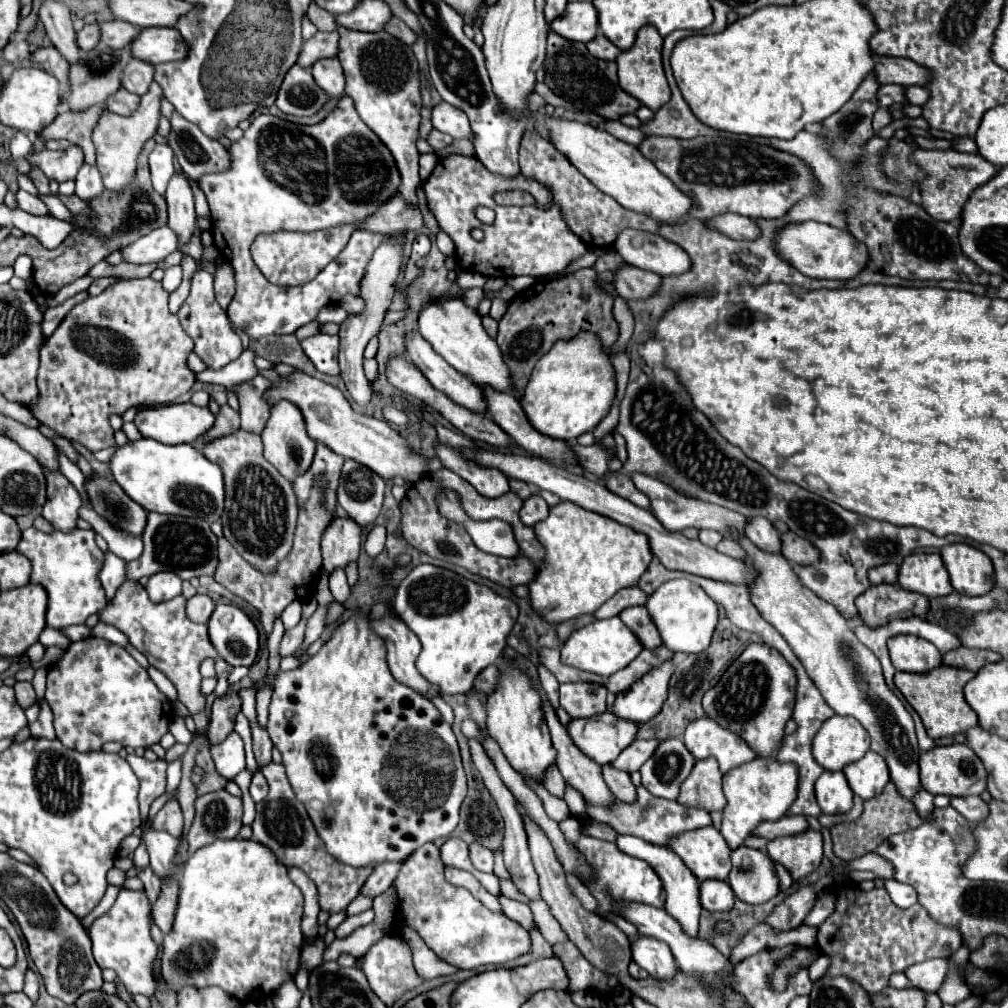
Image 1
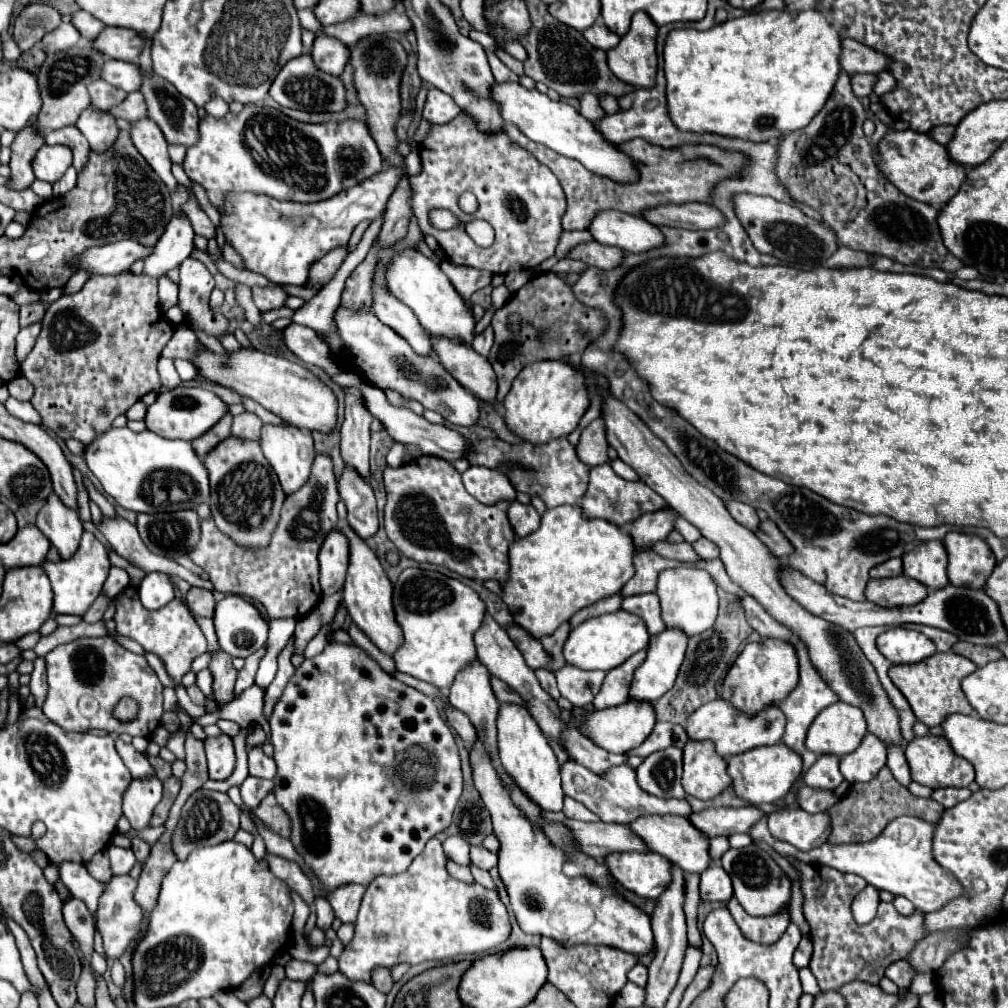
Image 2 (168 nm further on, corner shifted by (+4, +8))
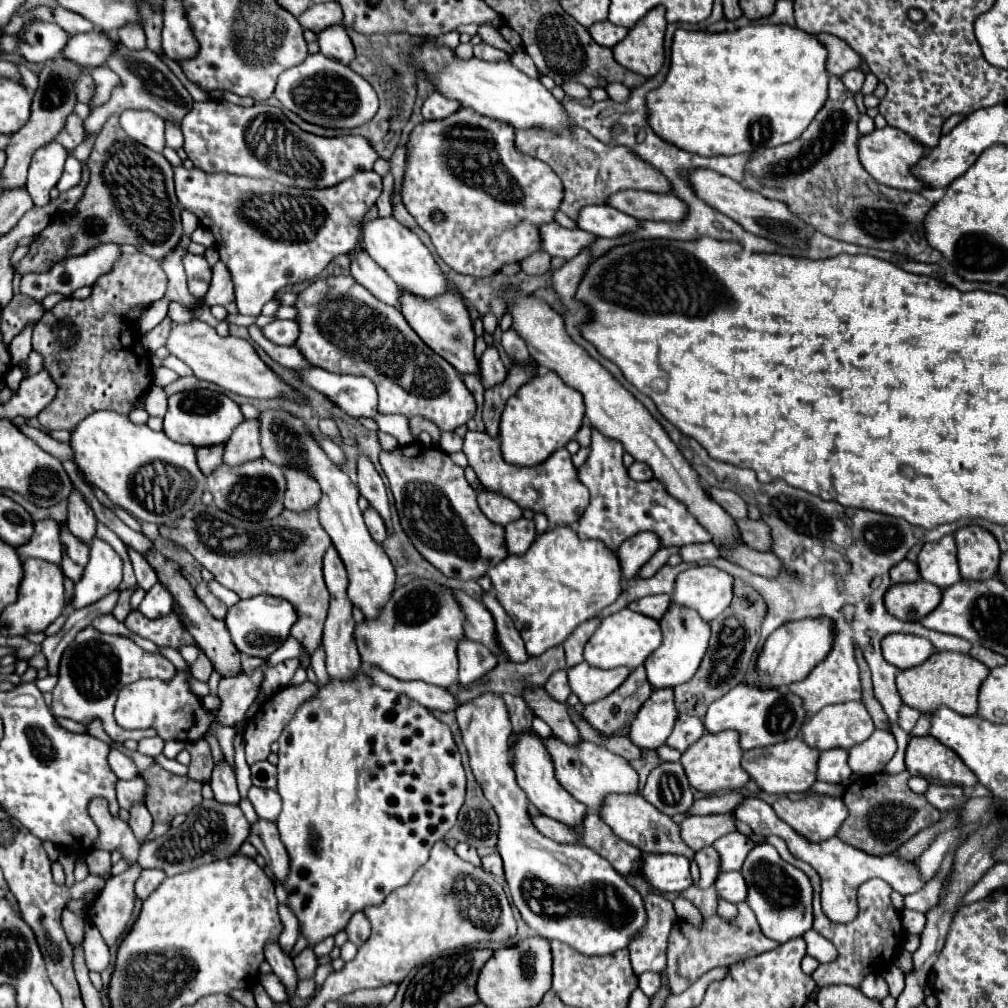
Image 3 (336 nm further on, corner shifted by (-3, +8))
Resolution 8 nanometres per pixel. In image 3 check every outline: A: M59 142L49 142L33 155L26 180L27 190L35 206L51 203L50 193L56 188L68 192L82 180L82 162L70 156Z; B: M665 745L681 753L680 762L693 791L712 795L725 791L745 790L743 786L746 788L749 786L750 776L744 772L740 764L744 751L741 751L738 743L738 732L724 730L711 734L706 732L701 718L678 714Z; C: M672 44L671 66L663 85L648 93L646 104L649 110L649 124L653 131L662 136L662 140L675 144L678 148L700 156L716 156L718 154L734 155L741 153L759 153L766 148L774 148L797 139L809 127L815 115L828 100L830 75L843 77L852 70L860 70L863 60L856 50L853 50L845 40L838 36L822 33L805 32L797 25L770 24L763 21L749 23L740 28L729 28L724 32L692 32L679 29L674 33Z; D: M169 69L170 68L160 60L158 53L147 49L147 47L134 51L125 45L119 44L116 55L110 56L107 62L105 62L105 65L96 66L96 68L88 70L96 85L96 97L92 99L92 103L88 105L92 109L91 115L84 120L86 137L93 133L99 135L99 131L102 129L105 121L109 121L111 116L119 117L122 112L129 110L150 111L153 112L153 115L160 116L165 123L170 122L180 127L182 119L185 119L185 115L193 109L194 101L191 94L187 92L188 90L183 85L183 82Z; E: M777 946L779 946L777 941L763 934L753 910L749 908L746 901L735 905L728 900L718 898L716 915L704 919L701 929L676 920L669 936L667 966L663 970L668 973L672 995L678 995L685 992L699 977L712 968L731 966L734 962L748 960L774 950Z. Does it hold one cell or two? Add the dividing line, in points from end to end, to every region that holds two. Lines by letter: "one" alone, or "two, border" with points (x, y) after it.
A: two, border (69, 155), (65, 160), (62, 174), (56, 183), (56, 187)
B: two, border (706, 732), (694, 742), (681, 753)
C: two, border (816, 34), (827, 49), (827, 71), (830, 74)
D: two, border (103, 65), (110, 67), (120, 78), (120, 82), (112, 90), (107, 100), (91, 108)
E: two, border (736, 905), (737, 912), (734, 919), (726, 921), (716, 915)

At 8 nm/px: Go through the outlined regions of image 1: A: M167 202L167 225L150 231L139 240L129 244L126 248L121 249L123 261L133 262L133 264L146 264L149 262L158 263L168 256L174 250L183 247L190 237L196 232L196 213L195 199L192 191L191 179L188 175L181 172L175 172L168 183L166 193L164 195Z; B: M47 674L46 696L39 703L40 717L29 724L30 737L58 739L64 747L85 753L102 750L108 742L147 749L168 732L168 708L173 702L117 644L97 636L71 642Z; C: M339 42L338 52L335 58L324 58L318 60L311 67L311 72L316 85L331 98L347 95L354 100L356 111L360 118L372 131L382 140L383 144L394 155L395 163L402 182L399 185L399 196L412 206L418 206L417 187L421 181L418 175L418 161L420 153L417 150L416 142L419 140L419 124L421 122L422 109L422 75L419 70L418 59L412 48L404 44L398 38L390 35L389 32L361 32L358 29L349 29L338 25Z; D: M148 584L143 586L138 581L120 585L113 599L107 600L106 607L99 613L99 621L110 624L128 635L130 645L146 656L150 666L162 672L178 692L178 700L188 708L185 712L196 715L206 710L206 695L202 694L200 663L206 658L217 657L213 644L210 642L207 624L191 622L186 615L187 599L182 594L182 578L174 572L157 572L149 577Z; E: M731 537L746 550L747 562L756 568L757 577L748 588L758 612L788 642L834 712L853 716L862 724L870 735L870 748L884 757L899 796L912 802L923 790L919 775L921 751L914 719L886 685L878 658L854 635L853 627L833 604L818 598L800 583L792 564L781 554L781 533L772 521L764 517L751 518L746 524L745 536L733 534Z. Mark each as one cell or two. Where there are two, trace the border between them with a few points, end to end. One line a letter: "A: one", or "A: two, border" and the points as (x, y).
A: two, border (168, 224), (178, 236), (178, 245), (180, 247)
B: two, border (44, 700), (52, 713), (52, 724), (57, 738)
C: two, border (337, 57), (336, 59), (341, 66), (344, 77), (345, 94)
D: two, border (145, 586), (149, 597), (155, 602), (161, 602), (180, 595)
E: two, border (745, 535), (763, 551), (780, 554)

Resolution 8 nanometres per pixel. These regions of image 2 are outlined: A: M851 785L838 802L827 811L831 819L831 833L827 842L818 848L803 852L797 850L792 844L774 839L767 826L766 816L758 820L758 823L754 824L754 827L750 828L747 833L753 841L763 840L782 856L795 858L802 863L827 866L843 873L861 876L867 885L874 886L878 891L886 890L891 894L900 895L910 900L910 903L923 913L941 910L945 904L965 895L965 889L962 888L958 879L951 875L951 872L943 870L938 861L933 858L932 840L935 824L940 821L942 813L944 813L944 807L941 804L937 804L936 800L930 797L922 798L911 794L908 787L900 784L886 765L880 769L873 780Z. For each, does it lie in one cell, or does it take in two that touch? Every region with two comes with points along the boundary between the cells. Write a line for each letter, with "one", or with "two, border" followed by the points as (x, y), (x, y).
A: two, border (934, 824), (919, 817), (900, 815), (894, 818), (873, 839), (843, 843), (827, 842)

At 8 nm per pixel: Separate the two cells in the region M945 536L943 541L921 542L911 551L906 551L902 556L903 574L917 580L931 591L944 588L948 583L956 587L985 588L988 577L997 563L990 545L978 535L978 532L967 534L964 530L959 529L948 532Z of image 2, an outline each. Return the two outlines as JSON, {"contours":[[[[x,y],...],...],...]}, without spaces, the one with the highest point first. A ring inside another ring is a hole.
{"contours":[[[[964,530],[948,532],[943,538],[946,548],[949,583],[956,587],[983,589],[996,567],[994,553],[978,532],[967,534]]],[[[943,541],[921,542],[902,556],[903,574],[913,578],[931,591],[948,583],[948,558]]]]}

